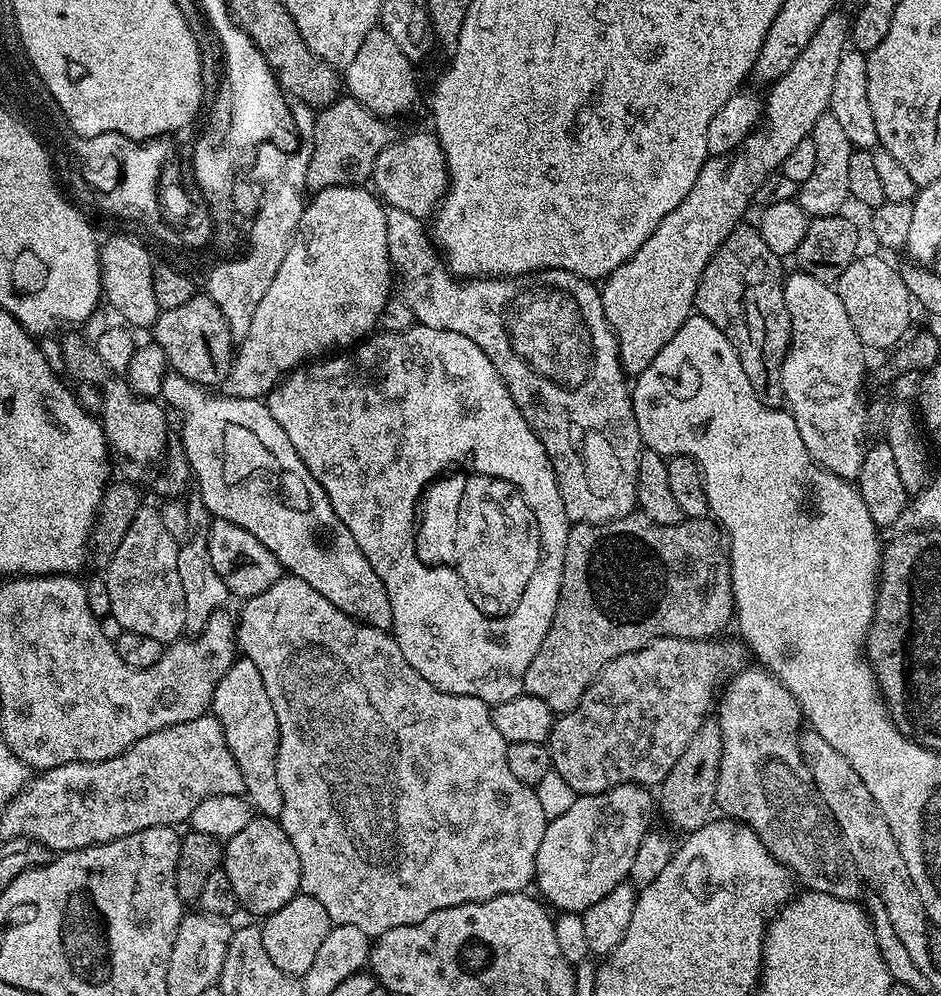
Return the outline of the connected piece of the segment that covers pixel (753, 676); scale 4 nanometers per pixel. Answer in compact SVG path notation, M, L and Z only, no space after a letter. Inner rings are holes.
M760 666L752 667L745 667L743 672L737 672L727 681L718 700L720 716L717 715L715 721L720 728L720 765L716 782L716 808L724 811L721 813L727 819L736 820L754 830L770 855L779 864L786 865L793 877L799 883L800 880L804 883L805 889L830 894L834 898L859 901L862 881L852 857L846 854L840 829L832 823L832 817L820 801L811 772L800 753L802 713L798 702L771 672Z

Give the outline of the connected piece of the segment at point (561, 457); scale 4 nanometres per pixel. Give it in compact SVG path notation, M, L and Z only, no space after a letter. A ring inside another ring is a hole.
M388 208L386 211L386 246L388 247L388 262L392 266L393 273L398 277L399 283L401 280L408 287L407 302L410 310L414 310L416 324L425 324L434 330L450 330L454 334L466 334L466 338L470 338L470 342L477 344L482 350L482 354L486 354L486 358L490 358L490 362L494 362L494 370L498 370L502 382L510 390L510 398L514 398L522 418L526 418L530 430L538 438L538 442L542 442L542 446L546 450L548 460L556 475L558 490L562 494L562 506L566 510L569 521L572 524L605 524L633 511L637 507L636 479L638 478L642 441L638 422L634 418L632 409L630 380L620 365L620 347L616 345L616 335L612 332L604 313L600 297L601 289L593 281L584 279L583 276L557 268L546 268L542 272L535 273L531 277L532 292L523 292L516 285L519 283L512 278L457 278L448 271L447 263L442 259L441 253L430 239L430 232L425 221L421 217L406 214L406 210L397 208Z

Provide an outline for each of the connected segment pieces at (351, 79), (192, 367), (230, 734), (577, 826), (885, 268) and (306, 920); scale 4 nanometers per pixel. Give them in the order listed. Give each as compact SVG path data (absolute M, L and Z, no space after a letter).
M377 26L362 38L362 46L358 46L358 54L354 54L354 62L343 69L342 80L349 92L357 100L361 109L383 116L397 118L404 116L416 104L420 96L420 88L416 85L416 72L413 61L398 50L398 42L390 38L390 34Z
M197 294L183 306L174 306L174 310L161 312L155 324L151 326L151 339L162 350L169 369L175 375L195 384L223 385L232 369L234 340L232 344L232 328L224 317L225 309L220 307L221 305L209 295Z
M237 658L230 670L222 674L214 690L210 712L222 726L226 746L230 746L234 762L238 762L238 770L242 770L244 796L248 803L261 816L279 818L282 814L282 786L278 786L276 769L280 741L278 718L274 714L270 694L266 694L266 682L262 682L262 674L258 674L258 666L254 666L254 662Z
M619 784L602 794L577 796L566 814L549 819L546 834L542 834L542 846L538 846L534 884L535 887L540 887L539 895L553 909L556 907L560 912L583 914L594 902L606 898L606 894L610 894L614 886L628 880L634 854L638 854L642 838L650 831L648 819L652 816L652 808L654 812L654 796L648 792L651 791L639 784Z
M857 255L856 260L842 270L840 277L834 281L834 287L865 349L892 350L905 339L904 331L912 324L914 301L897 265L887 264L880 256L864 255Z
M303 894L290 898L286 906L263 917L258 924L262 934L262 946L270 962L274 962L278 970L297 978L303 978L306 970L310 970L314 958L318 955L318 949L321 948L326 934L330 934L333 926L330 914L326 914L326 909L316 899Z

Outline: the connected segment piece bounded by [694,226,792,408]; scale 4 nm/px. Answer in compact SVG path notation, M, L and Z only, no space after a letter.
M759 227L735 228L718 246L710 258L696 291L695 311L706 317L734 346L754 394L766 406L779 408L784 404L782 362L792 341L792 323L786 310L784 277L781 257L776 256L763 241Z

